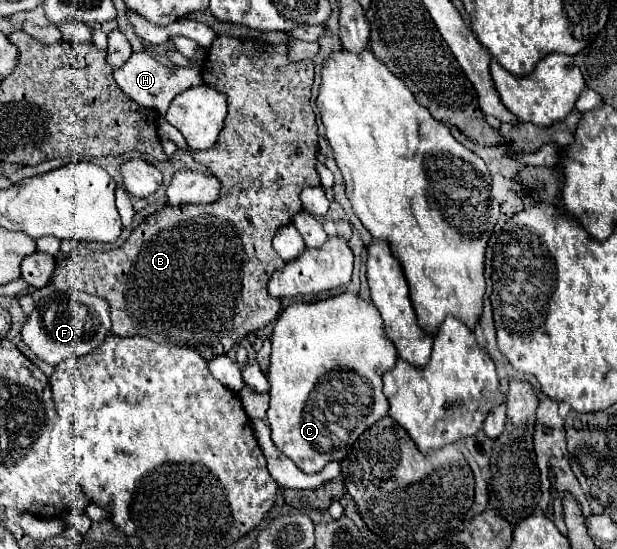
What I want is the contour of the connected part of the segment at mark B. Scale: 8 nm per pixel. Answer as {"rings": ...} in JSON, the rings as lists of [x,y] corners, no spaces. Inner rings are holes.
{"rings":[[[219,36],[211,44],[203,64],[203,80],[229,98],[229,116],[217,144],[209,150],[192,153],[195,160],[221,180],[221,198],[205,206],[167,204],[147,216],[123,246],[97,252],[75,250],[65,262],[55,266],[51,284],[57,290],[73,288],[107,300],[111,308],[111,332],[119,338],[143,336],[155,342],[187,346],[205,360],[211,360],[227,354],[249,332],[277,318],[281,300],[269,296],[267,282],[285,260],[273,250],[271,240],[277,228],[289,224],[301,210],[299,192],[305,186],[319,186],[319,174],[315,170],[317,122],[309,104],[313,86],[311,60],[291,62],[285,44]]]}

